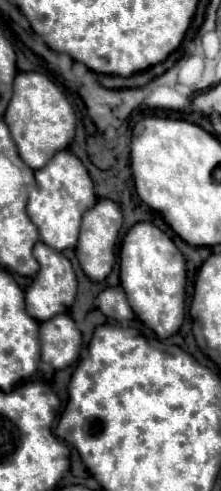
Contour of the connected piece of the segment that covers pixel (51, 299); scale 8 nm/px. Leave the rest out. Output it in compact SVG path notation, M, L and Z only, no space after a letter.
M41 241L35 245L33 253L35 253L35 259L39 261L41 269L39 269L37 277L33 279L33 283L29 285L29 289L25 291L25 305L27 305L27 313L33 319L47 321L47 319L51 319L51 317L55 317L59 313L67 313L69 311L69 307L75 301L77 279L75 279L75 271L71 267L71 261L63 253L51 249L49 245L45 245Z

